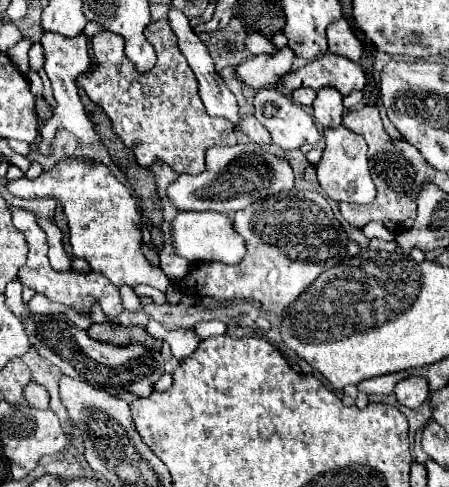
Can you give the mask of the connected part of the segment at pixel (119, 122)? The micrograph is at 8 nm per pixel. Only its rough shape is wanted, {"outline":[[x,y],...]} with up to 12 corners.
{"outline":[[166,20],[146,26],[140,72],[114,32],[94,36],[84,88],[136,154],[200,174],[234,146],[210,118]]}

